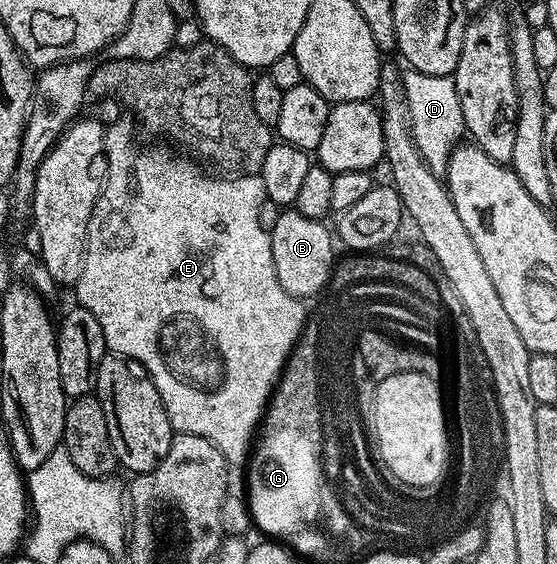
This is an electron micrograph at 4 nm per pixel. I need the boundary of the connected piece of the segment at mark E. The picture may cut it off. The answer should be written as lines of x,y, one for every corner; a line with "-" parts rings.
131,118
128,119
120,119
112,124
109,122
104,133
106,178
100,188
100,196
96,198
94,213
90,217
82,273
74,285
75,302
90,313
94,313
98,325
102,325
105,348
111,354
129,361
137,359
141,363
139,366
146,372
147,378
152,380
152,384
162,397
162,405
170,417
173,432
203,433
206,441
210,441
218,448
229,465
240,462
243,464
249,458
258,424
261,422
265,407
268,406
284,360
292,351
294,337
299,336
302,328
301,304
294,301
292,295
286,293
286,289
282,289
282,285
276,284
274,257
270,253
270,234
266,230
266,223
260,220
260,210
266,207
264,182
258,173
240,173
235,177
207,175
191,163
193,162
191,158
179,159
168,151
148,151
145,155
136,155
136,135
132,132
134,123

